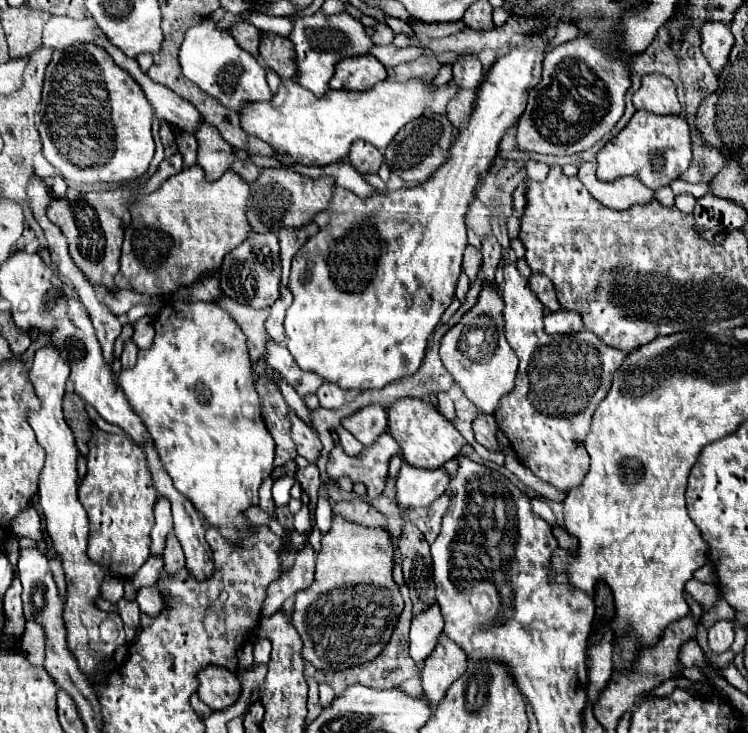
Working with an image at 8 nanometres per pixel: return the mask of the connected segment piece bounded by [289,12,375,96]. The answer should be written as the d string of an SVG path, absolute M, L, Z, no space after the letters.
M315 12L313 16L297 18L289 40L293 42L297 54L297 82L301 82L301 86L311 90L315 96L323 96L329 90L329 80L335 74L335 64L339 60L351 56L365 56L375 46L373 38L365 32L363 24L349 12L333 16Z

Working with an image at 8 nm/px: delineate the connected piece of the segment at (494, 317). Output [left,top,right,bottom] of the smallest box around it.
[439,280,517,414]

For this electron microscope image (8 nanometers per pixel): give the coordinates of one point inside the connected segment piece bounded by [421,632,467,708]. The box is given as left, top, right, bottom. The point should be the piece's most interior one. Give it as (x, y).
(447, 662)

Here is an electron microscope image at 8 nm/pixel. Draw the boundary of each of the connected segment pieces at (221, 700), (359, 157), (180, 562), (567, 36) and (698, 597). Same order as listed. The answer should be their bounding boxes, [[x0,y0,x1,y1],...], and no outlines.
[[197,666,241,710],[349,142,383,174],[163,532,185,572],[547,22,579,51],[685,580,719,612]]

